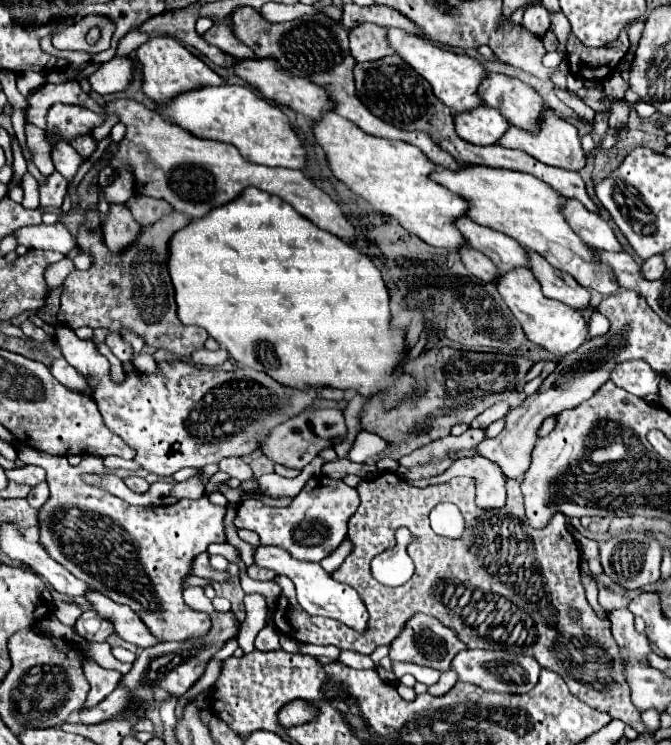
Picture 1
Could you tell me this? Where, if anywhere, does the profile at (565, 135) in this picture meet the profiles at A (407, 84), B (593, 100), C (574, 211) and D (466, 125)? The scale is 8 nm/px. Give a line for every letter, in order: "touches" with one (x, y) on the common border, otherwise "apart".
A: touches (536, 158)
B: apart
C: apart
D: touches (504, 134)

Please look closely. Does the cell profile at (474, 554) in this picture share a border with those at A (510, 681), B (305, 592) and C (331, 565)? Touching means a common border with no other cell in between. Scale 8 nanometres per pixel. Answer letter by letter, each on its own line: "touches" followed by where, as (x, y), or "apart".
A: touches (509, 651)
B: touches (339, 620)
C: touches (346, 555)

